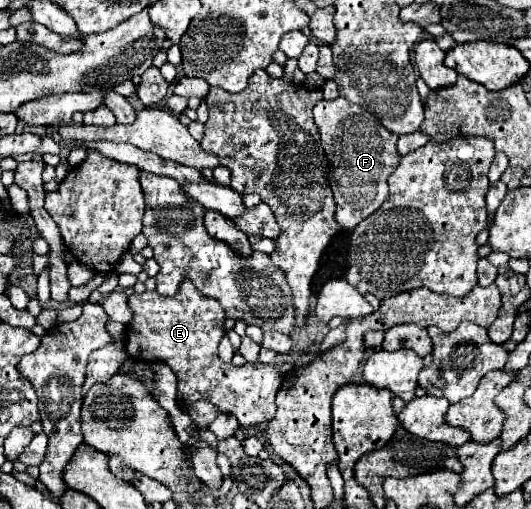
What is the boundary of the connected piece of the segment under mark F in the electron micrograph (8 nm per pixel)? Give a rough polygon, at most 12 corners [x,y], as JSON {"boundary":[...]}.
{"boundary":[[338,97],[314,107],[336,221],[388,197],[398,135]]}

